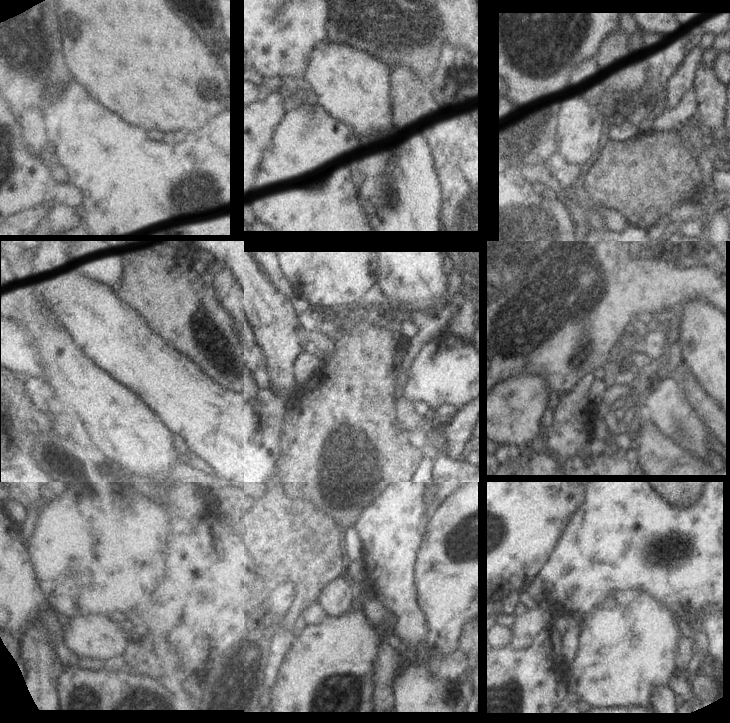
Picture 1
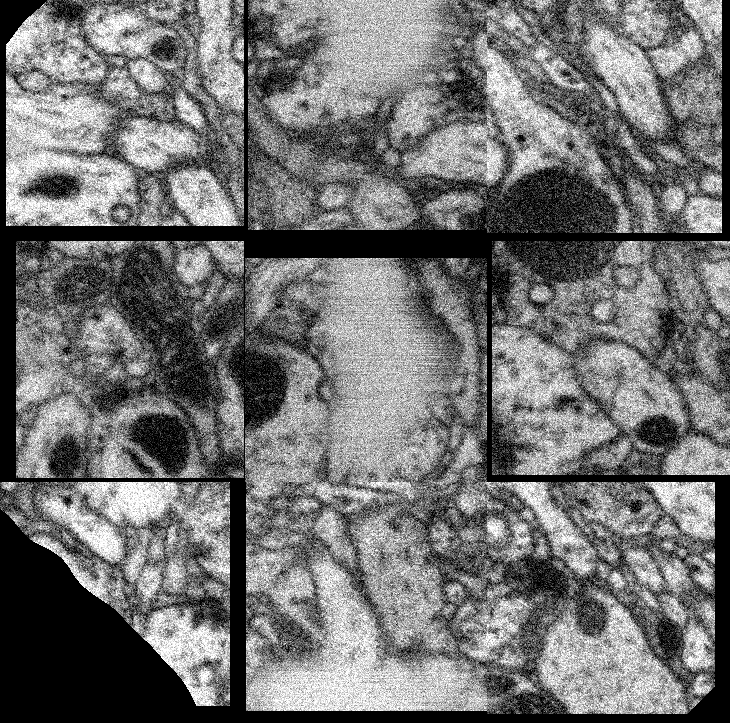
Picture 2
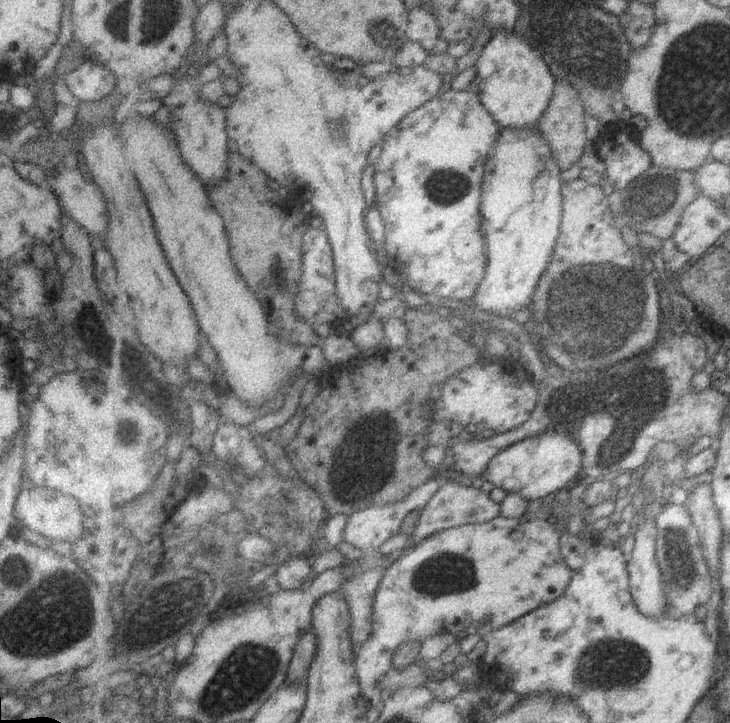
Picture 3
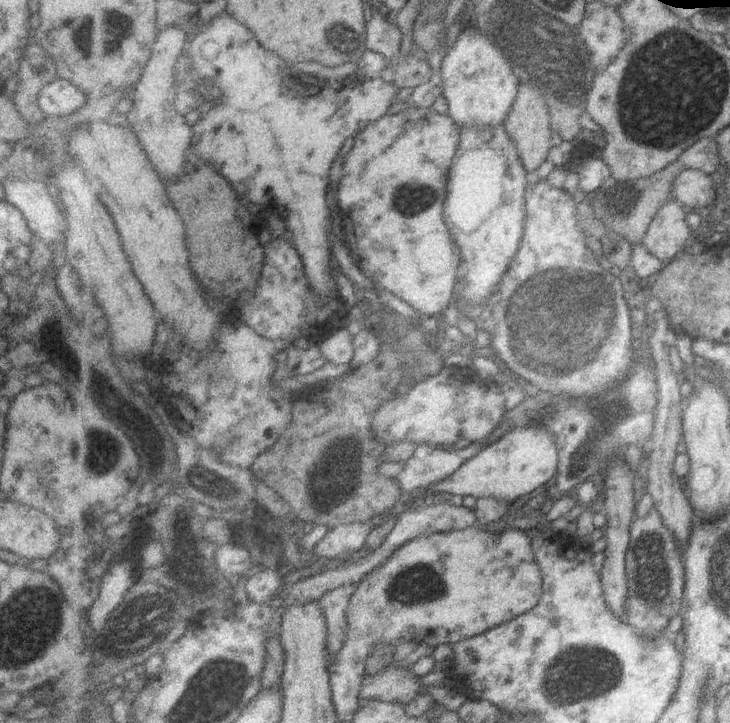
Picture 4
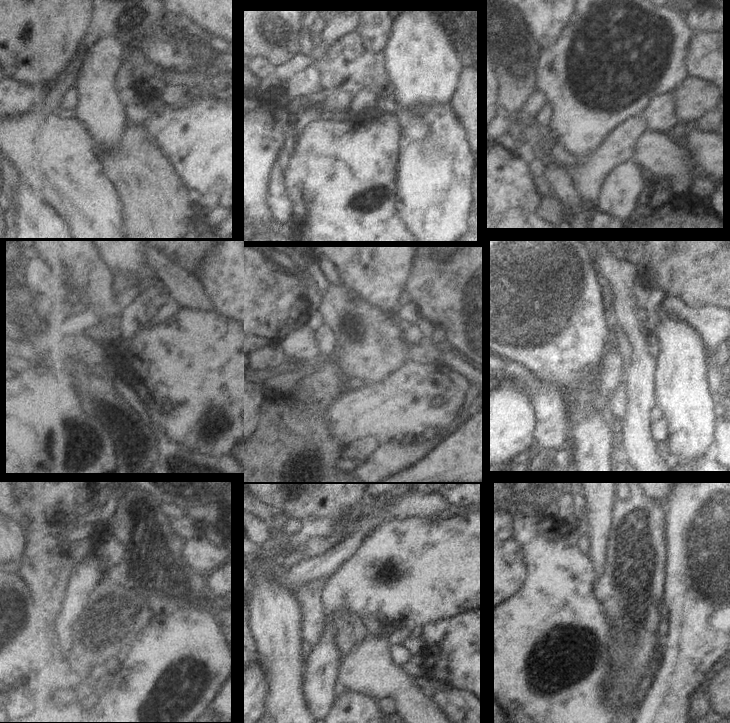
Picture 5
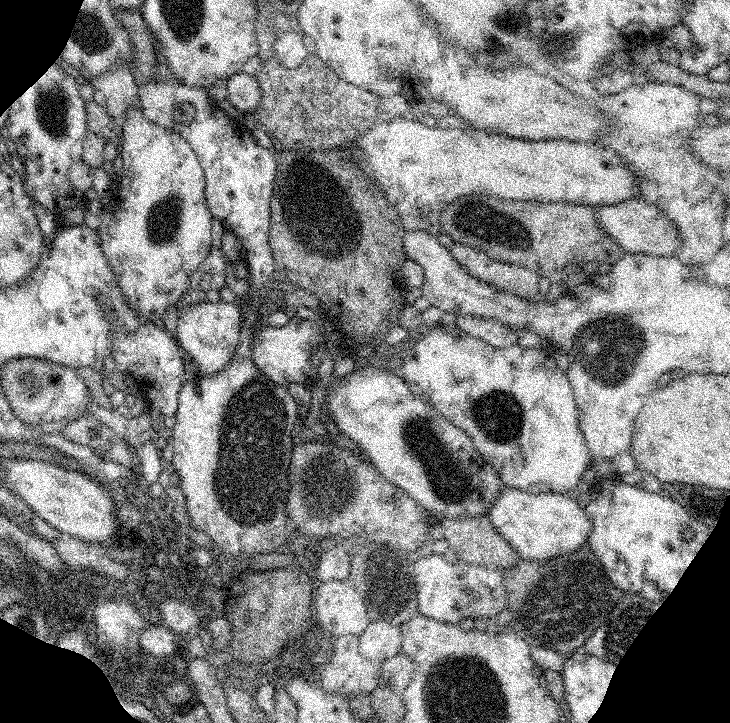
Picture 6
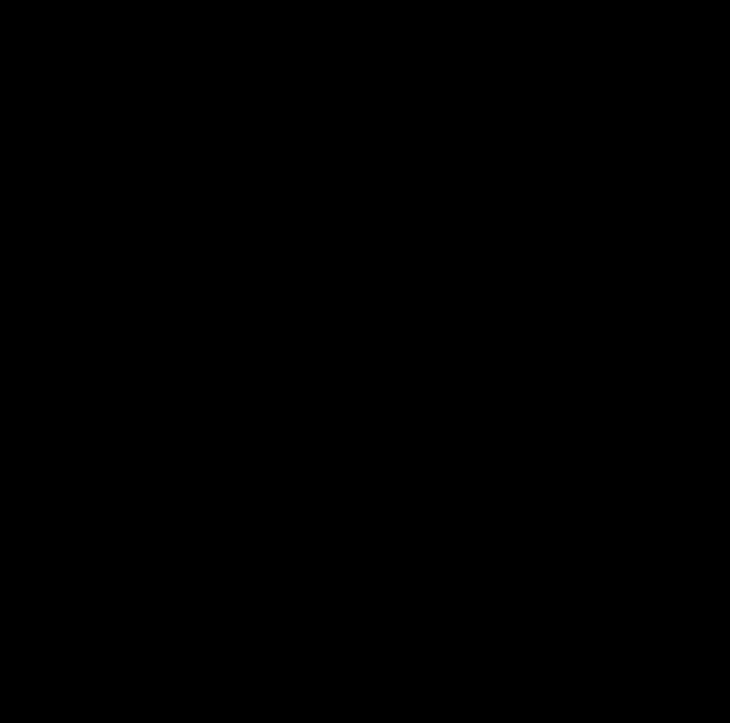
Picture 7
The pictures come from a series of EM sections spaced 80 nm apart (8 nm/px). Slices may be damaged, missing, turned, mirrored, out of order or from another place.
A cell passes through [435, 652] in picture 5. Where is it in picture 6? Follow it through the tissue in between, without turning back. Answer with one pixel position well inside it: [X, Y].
[54, 313]

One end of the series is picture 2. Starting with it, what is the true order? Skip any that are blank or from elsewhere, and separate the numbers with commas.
2, 5, 4, 3, 1, 6

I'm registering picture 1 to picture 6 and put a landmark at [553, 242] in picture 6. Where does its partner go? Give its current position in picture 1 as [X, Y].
[179, 299]

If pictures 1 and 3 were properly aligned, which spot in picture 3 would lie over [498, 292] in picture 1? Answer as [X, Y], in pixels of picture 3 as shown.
[563, 363]

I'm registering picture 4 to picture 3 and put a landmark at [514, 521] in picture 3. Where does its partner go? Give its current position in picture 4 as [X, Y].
[484, 531]

